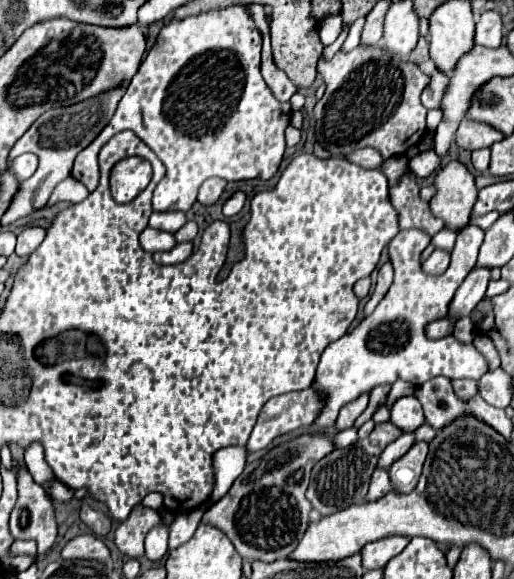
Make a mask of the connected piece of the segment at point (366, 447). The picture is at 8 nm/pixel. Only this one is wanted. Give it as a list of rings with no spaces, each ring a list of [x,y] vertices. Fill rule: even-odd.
[[[382,422],[382,424],[374,426],[374,430],[368,438],[358,440],[348,448],[332,450],[328,456],[318,460],[312,468],[310,486],[306,492],[306,498],[310,500],[312,508],[316,508],[322,516],[326,516],[326,514],[334,514],[342,508],[348,508],[352,504],[360,504],[368,492],[368,482],[370,482],[370,476],[376,468],[376,460],[378,460],[380,452],[392,440],[396,440],[400,434],[402,434],[402,430],[396,428],[392,422]]]

